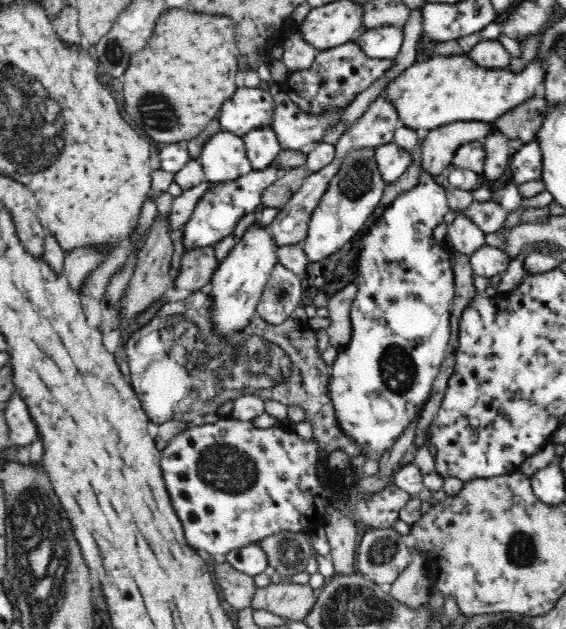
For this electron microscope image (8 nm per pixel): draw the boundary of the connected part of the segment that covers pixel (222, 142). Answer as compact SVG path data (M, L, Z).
M223 130L212 135L211 139L204 145L201 155L195 160L202 165L208 182L229 182L253 171L243 139Z

